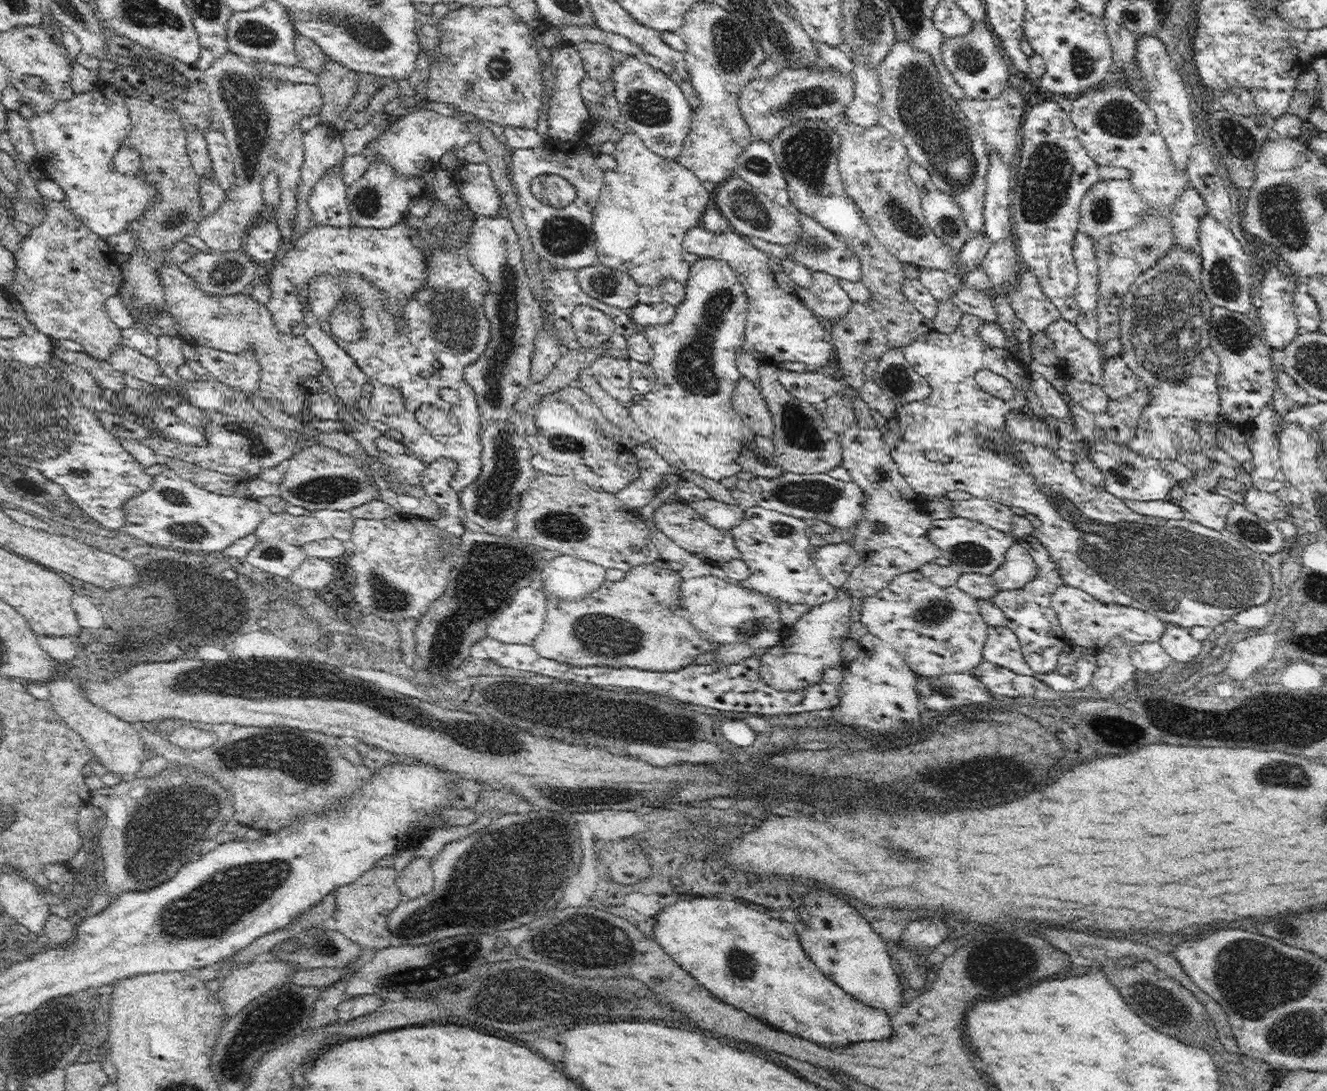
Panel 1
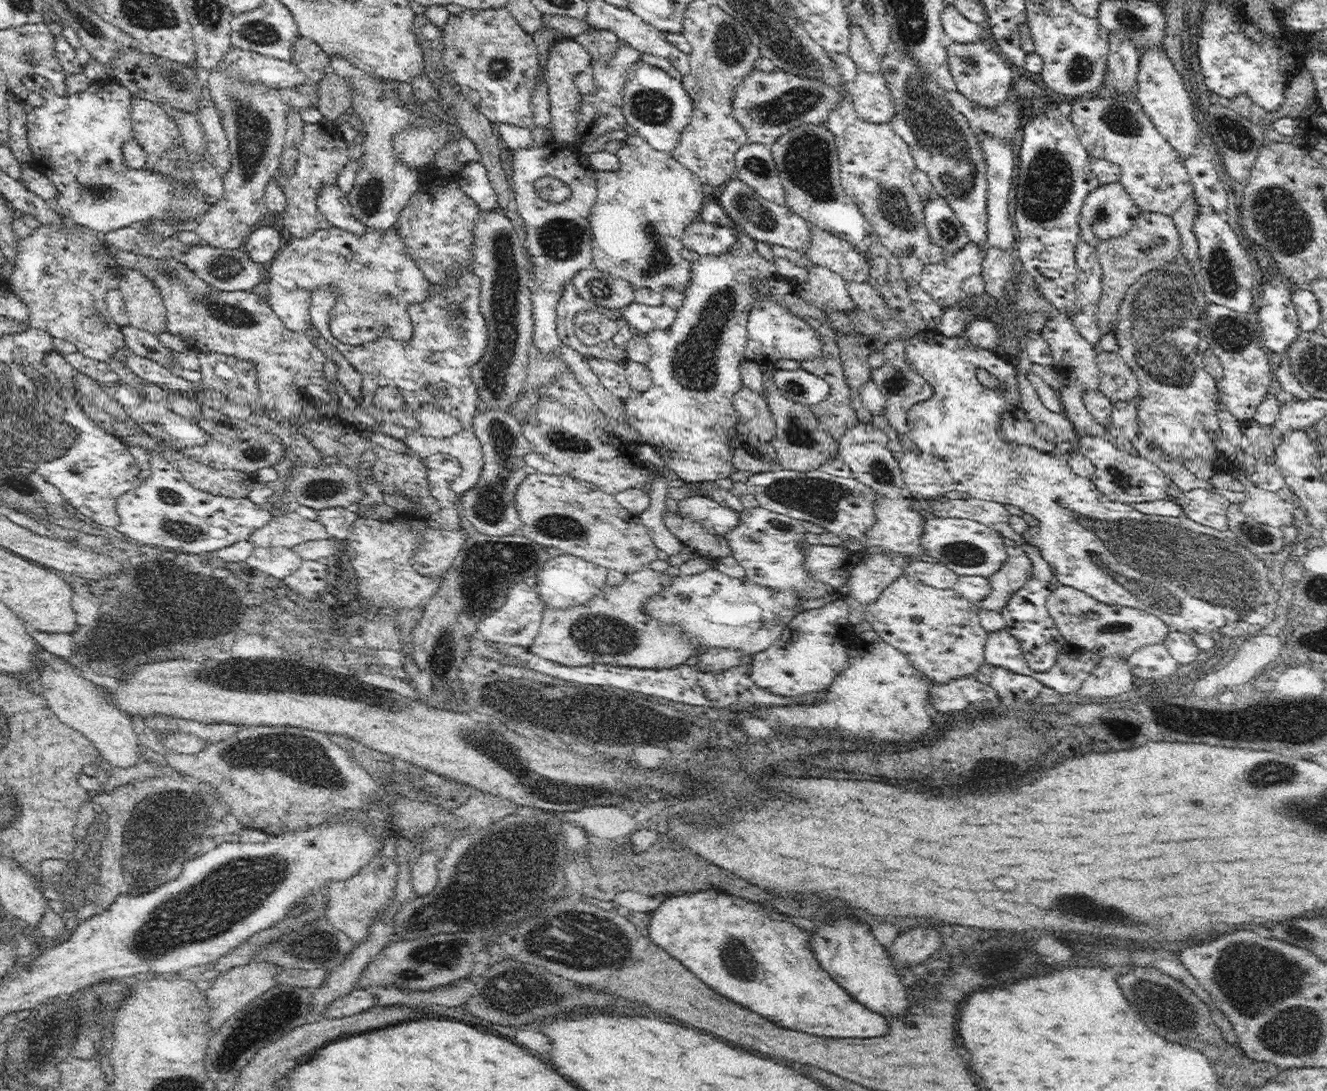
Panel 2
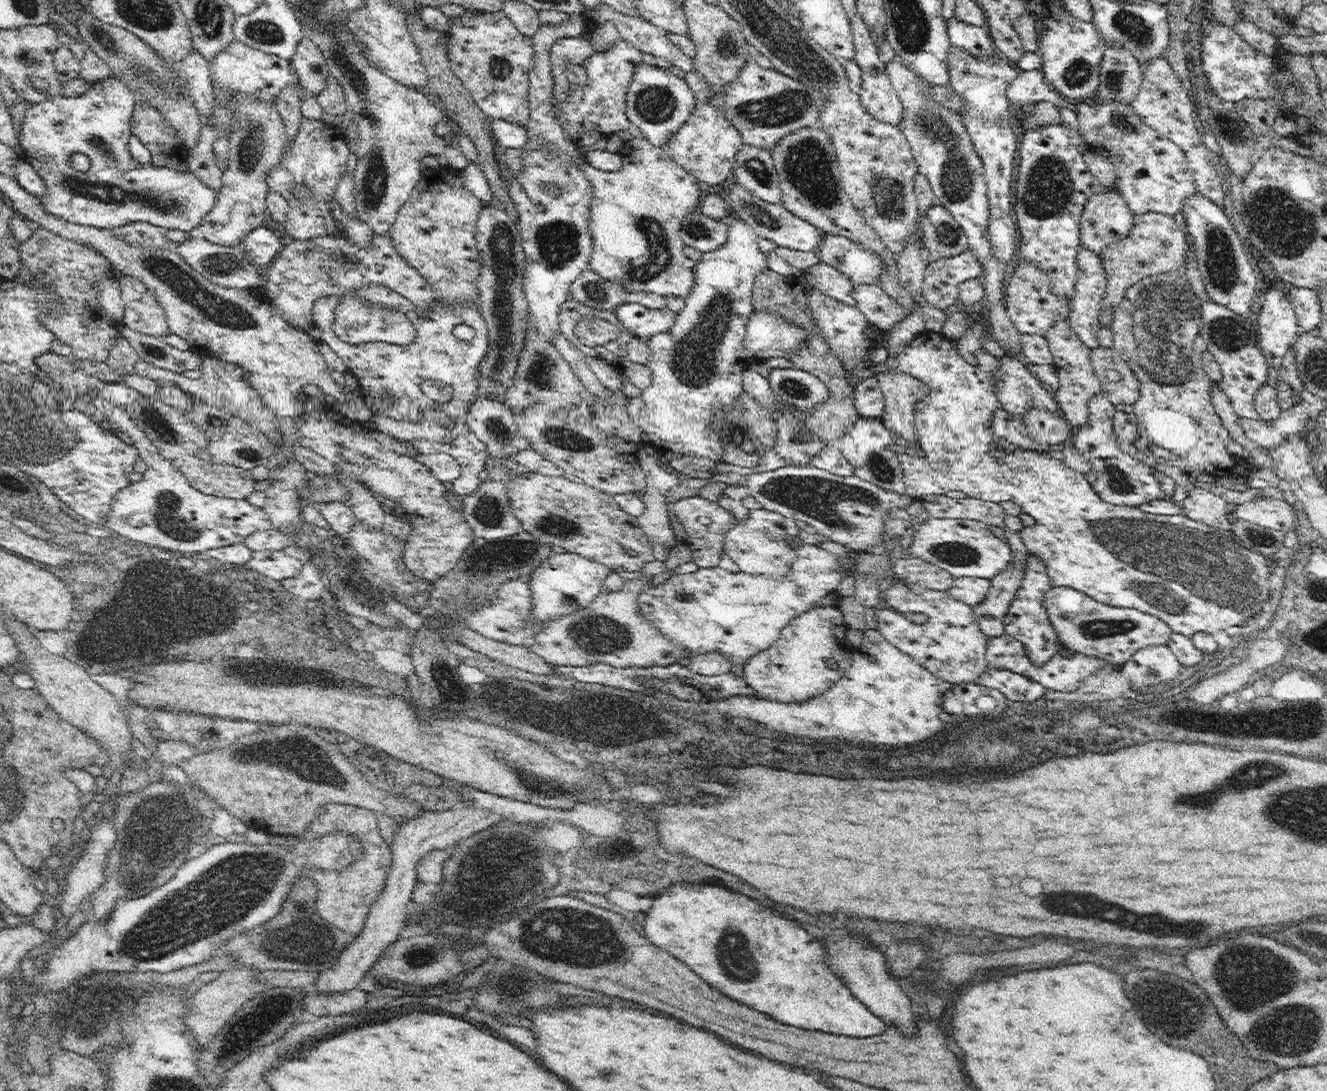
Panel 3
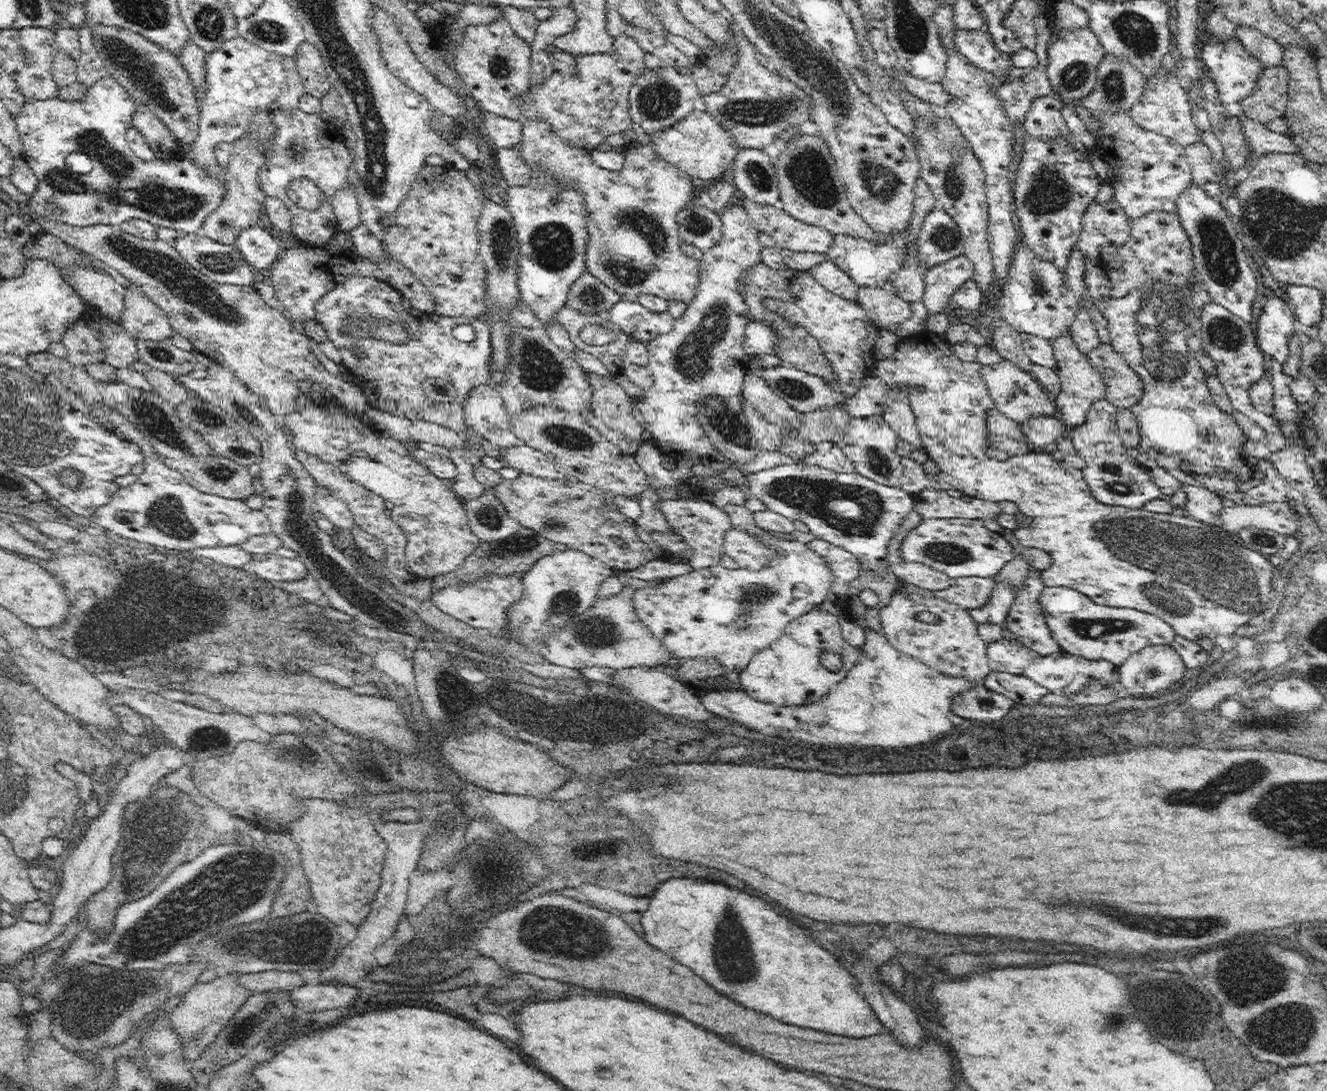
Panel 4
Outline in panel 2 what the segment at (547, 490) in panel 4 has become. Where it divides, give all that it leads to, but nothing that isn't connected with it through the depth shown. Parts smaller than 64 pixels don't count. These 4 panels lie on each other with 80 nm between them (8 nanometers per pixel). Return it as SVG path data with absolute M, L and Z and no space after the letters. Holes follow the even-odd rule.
M533 471L517 492L517 513L522 521L518 534L546 548L560 548L562 552L602 565L609 569L630 573L641 566L658 560L658 547L654 544L646 525L637 513L630 513L613 494L603 493L596 487L586 486L574 477L548 475Z

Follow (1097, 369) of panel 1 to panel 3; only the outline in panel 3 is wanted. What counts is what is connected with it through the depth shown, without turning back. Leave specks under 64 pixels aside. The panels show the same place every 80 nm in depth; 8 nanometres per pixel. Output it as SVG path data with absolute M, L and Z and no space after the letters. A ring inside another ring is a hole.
M1060 318L1058 322L1054 322L1052 326L1046 328L1044 338L1053 358L1053 366L1057 369L1059 376L1059 389L1055 392L1056 400L1059 404L1060 413L1074 429L1088 426L1090 422L1090 414L1086 402L1090 396L1101 394L1101 383L1097 377L1093 362L1092 351L1082 339L1081 336L1072 328L1069 319Z

